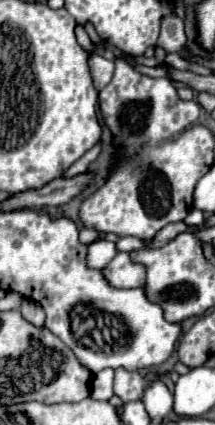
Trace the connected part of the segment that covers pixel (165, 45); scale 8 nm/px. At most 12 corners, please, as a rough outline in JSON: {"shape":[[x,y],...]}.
{"shape":[[180,17],[162,19],[158,47],[184,51],[186,33]]}

